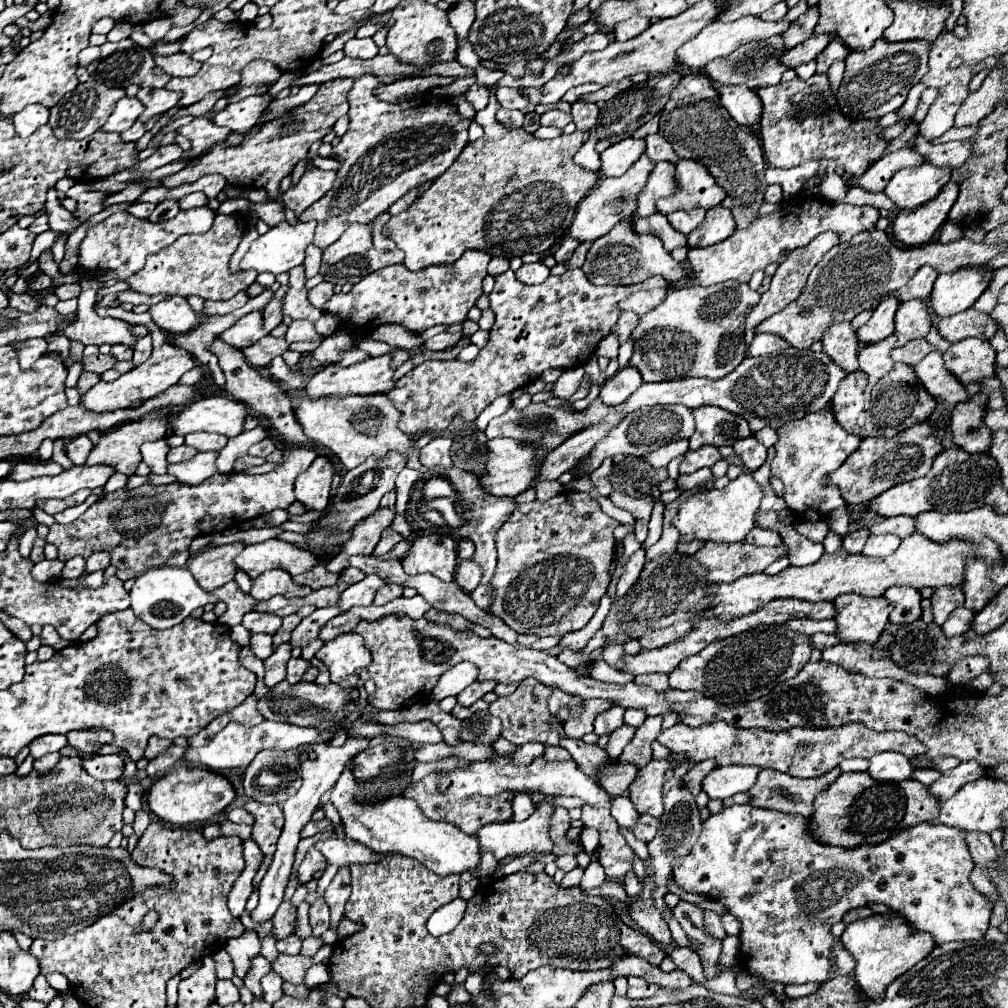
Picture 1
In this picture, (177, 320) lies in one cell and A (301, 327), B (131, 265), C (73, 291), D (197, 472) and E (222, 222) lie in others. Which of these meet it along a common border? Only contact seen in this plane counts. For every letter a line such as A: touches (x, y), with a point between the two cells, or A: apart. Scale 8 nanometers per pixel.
A: apart
B: apart
C: apart
D: apart
E: touches (178, 295)

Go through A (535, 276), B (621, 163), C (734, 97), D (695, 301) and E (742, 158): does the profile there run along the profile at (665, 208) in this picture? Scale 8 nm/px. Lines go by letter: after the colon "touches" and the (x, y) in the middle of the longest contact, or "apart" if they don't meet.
A: apart
B: apart
C: apart
D: apart
E: touches (710, 175)

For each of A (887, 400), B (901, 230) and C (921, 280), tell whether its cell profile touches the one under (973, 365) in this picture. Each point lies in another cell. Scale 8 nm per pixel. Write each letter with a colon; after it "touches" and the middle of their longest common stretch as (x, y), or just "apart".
A: apart
B: apart
C: apart

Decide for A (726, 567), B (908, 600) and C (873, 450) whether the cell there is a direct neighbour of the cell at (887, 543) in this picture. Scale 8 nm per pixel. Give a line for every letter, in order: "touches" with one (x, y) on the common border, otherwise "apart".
A: apart
B: apart
C: apart

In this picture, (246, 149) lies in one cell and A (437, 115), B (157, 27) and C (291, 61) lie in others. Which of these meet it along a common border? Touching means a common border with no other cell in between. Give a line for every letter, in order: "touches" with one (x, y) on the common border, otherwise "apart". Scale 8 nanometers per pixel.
A: touches (346, 96)
B: apart
C: apart

